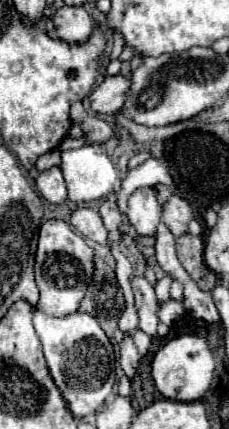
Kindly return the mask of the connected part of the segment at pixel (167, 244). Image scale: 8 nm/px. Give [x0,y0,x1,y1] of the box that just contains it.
[156,225,192,281]

